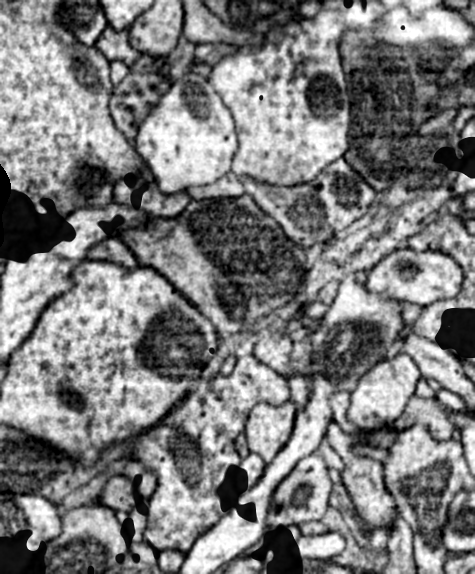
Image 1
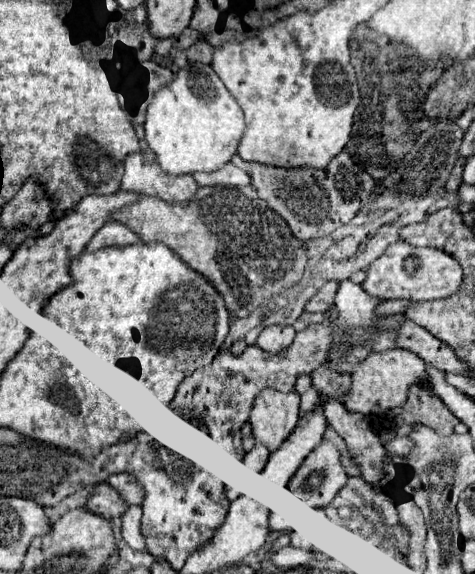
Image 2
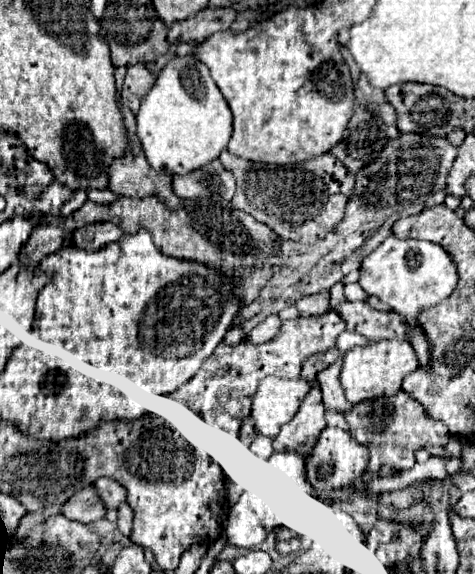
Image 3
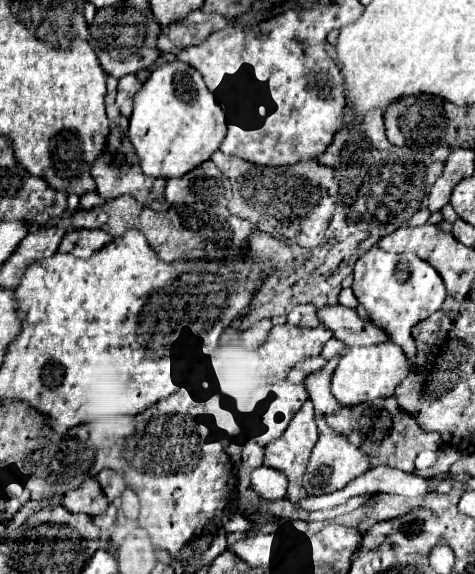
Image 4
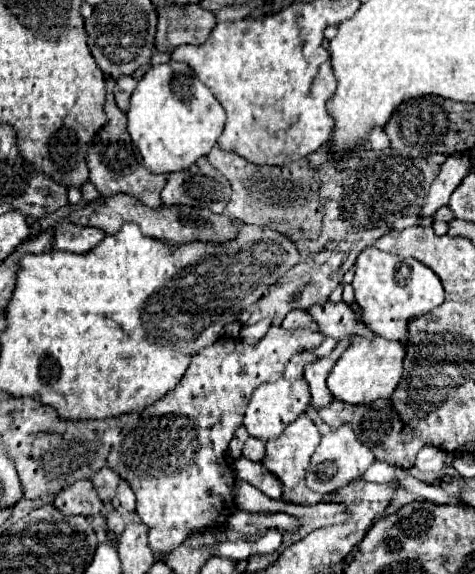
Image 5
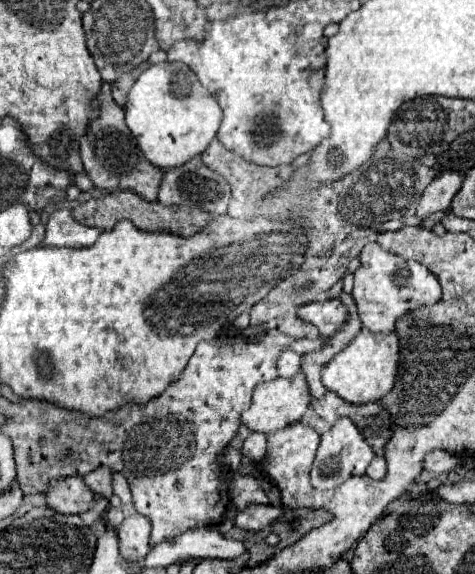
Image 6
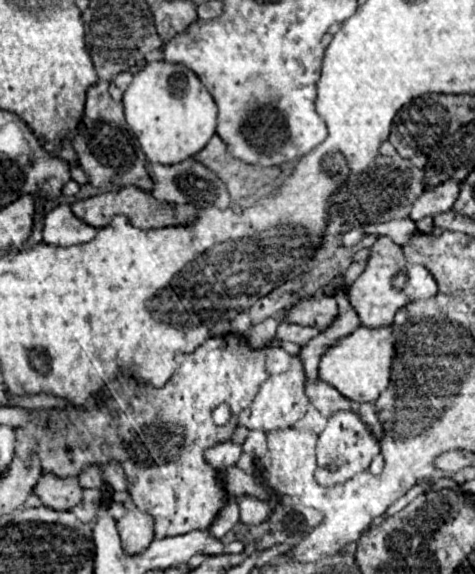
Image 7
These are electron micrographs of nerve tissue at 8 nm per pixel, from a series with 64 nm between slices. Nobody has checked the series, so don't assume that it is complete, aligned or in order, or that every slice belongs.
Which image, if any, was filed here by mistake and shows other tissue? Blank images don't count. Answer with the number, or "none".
none

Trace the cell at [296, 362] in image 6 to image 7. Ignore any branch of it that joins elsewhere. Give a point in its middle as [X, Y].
[279, 361]

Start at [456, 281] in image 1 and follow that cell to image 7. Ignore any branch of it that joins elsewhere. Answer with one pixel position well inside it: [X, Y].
[389, 284]

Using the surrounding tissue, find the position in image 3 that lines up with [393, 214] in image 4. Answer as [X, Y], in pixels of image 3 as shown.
[402, 202]

